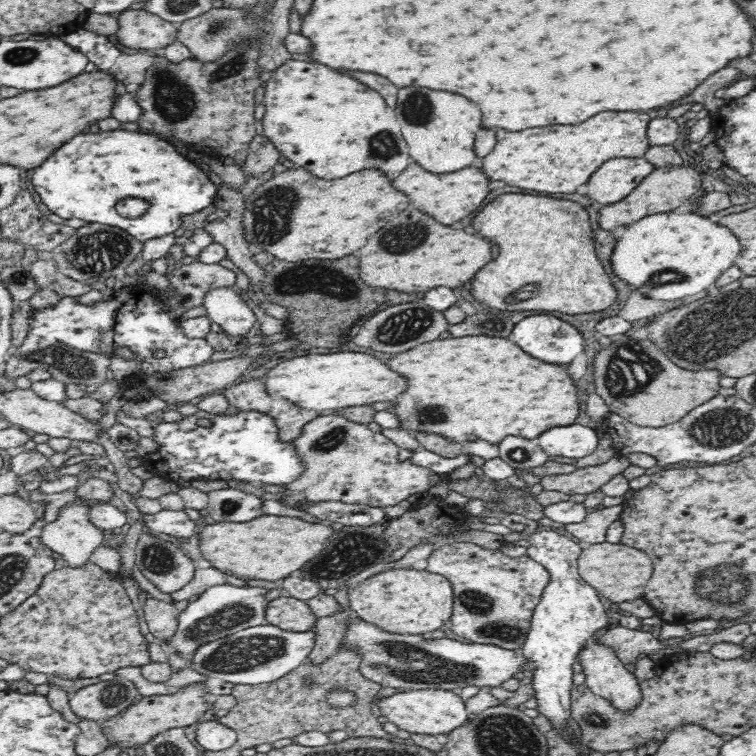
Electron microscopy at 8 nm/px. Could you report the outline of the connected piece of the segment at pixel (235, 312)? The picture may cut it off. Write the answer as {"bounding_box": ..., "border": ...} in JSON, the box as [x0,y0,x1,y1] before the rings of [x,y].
{"bounding_box":[205,288,257,339],"border":[[[236,288],[208,290],[205,307],[208,317],[222,329],[229,339],[244,339],[254,328],[257,318],[248,308]]]}

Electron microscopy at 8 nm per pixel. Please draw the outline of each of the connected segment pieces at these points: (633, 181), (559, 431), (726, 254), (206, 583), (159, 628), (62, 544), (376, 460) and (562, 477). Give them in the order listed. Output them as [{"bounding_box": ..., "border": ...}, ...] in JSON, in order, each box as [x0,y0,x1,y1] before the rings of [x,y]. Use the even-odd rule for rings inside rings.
[{"bounding_box":[588,158,655,206],"border":[[[611,158],[588,181],[590,197],[603,206],[620,202],[648,178],[655,166],[642,158]]]},{"bounding_box":[538,423,600,458],"border":[[[578,423],[556,426],[538,436],[539,445],[550,456],[584,458],[596,450],[600,431]]]},{"bounding_box":[612,209,742,302],"border":[[[679,209],[662,214],[650,214],[626,228],[624,236],[616,241],[612,252],[612,272],[635,291],[650,300],[672,302],[694,296],[708,289],[722,277],[738,258],[742,246],[726,228],[708,222],[688,210]],[[666,272],[680,274],[672,282],[664,282]]]},{"bounding_box":[170,567,248,602],"border":[[[212,567],[196,568],[193,579],[186,584],[184,588],[181,588],[178,592],[174,592],[174,594],[170,595],[177,602],[179,600],[192,598],[192,596],[200,595],[202,592],[206,592],[208,588],[220,586],[220,584],[230,584],[232,586],[244,588],[244,586],[248,586],[248,581],[220,572]]]},{"bounding_box":[142,594,179,642],"border":[[[149,594],[142,602],[142,620],[146,622],[149,634],[152,634],[156,641],[165,642],[176,630],[179,610],[174,604],[166,603]]]},{"bounding_box":[41,506,104,568],"border":[[[77,506],[62,508],[56,522],[44,526],[41,541],[61,558],[70,568],[88,564],[96,548],[104,544],[102,532],[87,519],[88,509]]]},{"bounding_box":[276,414,440,510],"border":[[[337,414],[318,415],[301,428],[291,443],[303,469],[293,481],[280,485],[282,492],[276,493],[280,504],[290,510],[304,510],[320,502],[384,509],[425,495],[440,480],[437,472],[410,459],[400,459],[399,447],[386,437]]]},{"bounding_box":[541,454,631,495],"border":[[[617,454],[602,466],[576,469],[570,474],[554,474],[541,477],[541,489],[546,492],[562,492],[567,495],[590,494],[606,484],[612,476],[622,473],[631,462],[627,456]]]}]

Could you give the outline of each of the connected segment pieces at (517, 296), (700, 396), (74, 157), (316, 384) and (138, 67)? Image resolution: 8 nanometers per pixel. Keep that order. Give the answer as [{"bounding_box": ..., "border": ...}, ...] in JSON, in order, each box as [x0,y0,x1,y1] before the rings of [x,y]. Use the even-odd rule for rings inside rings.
[{"bounding_box":[468,193,616,314],"border":[[[504,193],[486,204],[472,220],[474,230],[498,244],[498,256],[486,264],[472,280],[468,290],[482,305],[496,310],[536,314],[589,314],[607,310],[616,300],[616,289],[594,254],[588,213],[580,203],[542,195]]]},{"bounding_box":[590,338,722,428],"border":[[[632,338],[632,339],[627,339],[627,340],[614,341],[614,342],[611,342],[611,344],[608,345],[606,348],[600,349],[600,350],[598,351],[598,354],[596,355],[596,358],[594,359],[594,376],[590,376],[590,378],[594,378],[594,384],[591,384],[591,385],[593,386],[593,388],[596,388],[596,390],[594,390],[595,393],[596,393],[596,396],[598,396],[598,394],[600,394],[600,398],[602,398],[602,400],[604,400],[604,402],[606,403],[606,406],[608,406],[608,408],[610,409],[610,412],[611,412],[611,413],[617,414],[618,416],[621,416],[622,418],[626,418],[626,420],[628,420],[628,421],[630,421],[630,422],[633,422],[634,424],[637,424],[638,426],[650,427],[650,428],[658,428],[658,427],[666,426],[666,425],[668,425],[668,424],[674,424],[674,422],[678,422],[678,420],[680,420],[681,418],[684,418],[684,416],[686,416],[686,414],[688,414],[688,413],[690,412],[690,410],[694,410],[694,408],[696,408],[697,406],[700,406],[701,404],[704,404],[704,402],[710,402],[710,400],[712,400],[714,397],[719,396],[719,391],[720,391],[720,389],[721,389],[721,386],[720,386],[721,377],[722,377],[722,376],[721,376],[720,372],[718,372],[718,370],[716,370],[716,369],[714,369],[714,370],[696,370],[696,372],[694,372],[694,370],[686,370],[686,369],[684,369],[684,368],[680,368],[680,366],[674,366],[674,364],[672,364],[672,362],[670,362],[670,359],[668,358],[668,355],[667,355],[667,354],[664,354],[664,351],[662,351],[662,349],[658,348],[658,346],[656,346],[650,339],[646,339],[646,340],[636,340],[636,339],[634,339],[634,338]],[[616,352],[617,352],[617,356],[620,358],[620,360],[626,360],[625,365],[624,365],[624,364],[622,364],[622,365],[616,365],[616,366],[618,366],[618,367],[620,368],[620,370],[622,371],[622,374],[624,375],[624,378],[625,378],[625,379],[624,379],[624,378],[620,378],[620,379],[618,380],[617,374],[616,374],[615,372],[613,372],[612,370],[608,370],[608,366],[610,366],[610,362],[612,362],[612,356],[614,356],[614,354],[616,354]],[[648,356],[652,356],[652,360],[654,360],[654,362],[656,362],[656,364],[658,364],[658,366],[660,366],[660,372],[658,372],[658,374],[656,374],[656,376],[654,376],[654,378],[652,378],[652,380],[650,380],[650,382],[648,382],[649,379],[650,379],[649,374],[652,374],[652,373],[654,372],[654,368],[653,368],[650,364],[648,364],[648,362],[650,362],[650,358],[649,358]],[[638,357],[639,357],[641,360],[644,360],[643,362],[646,362],[646,363],[643,363],[643,364],[632,363],[632,364],[630,364],[630,362],[638,362],[638,361],[639,361]]]},{"bounding_box":[28,129,217,242],"border":[[[124,129],[96,134],[87,130],[59,145],[28,179],[52,214],[64,220],[78,218],[86,223],[117,226],[146,242],[178,230],[184,216],[210,206],[217,193],[217,186],[202,169],[164,140]],[[124,196],[142,196],[150,202],[149,212],[136,220],[122,218],[114,205]]]},{"bounding_box":[262,351,406,412],"border":[[[348,351],[284,358],[281,363],[265,372],[262,383],[270,398],[284,399],[293,406],[316,412],[394,401],[406,388],[406,382],[380,359],[365,353]]]},{"bounding_box":[108,53,156,96],"border":[[[121,53],[116,64],[108,71],[118,82],[122,82],[121,91],[130,93],[134,96],[135,90],[142,84],[144,73],[150,68],[156,55],[144,54],[128,55]]]}]

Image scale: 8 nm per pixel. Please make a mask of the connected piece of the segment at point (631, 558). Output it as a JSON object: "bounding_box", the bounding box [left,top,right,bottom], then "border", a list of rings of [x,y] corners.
{"bounding_box":[577,542,654,604],"border":[[[611,542],[583,545],[577,562],[577,569],[582,580],[594,587],[604,598],[614,604],[630,602],[643,598],[646,585],[653,575],[654,561],[637,548]]]}

